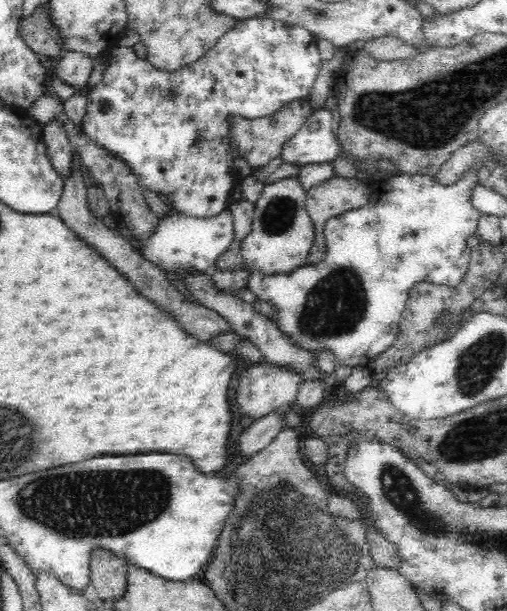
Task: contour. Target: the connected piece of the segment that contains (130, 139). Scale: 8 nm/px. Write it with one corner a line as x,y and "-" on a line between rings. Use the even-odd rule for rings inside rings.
248,18
243,21
237,22
236,25
228,33
225,33
217,45
207,51
201,59
195,61
193,65
177,70
174,72
168,72
155,68
152,64
147,62
146,57
139,57
133,47
119,47
113,49
109,55
109,65
105,69
105,75
103,75
103,81
99,85
95,85
95,89
91,89
91,93
88,93
88,104
86,114
82,123
82,129
86,132
87,137
92,139
99,147
103,147
106,151
110,152
110,155
117,156
117,159
126,163
129,166
130,171
136,175
139,187
147,187
147,189
153,189
155,193
158,193
160,197
170,199
173,206
178,211
184,211
185,214
194,215
194,217
215,217
219,211
224,210
228,205
229,191
232,191
233,185
235,185
235,171
233,171
233,157
229,153
229,115
239,115
245,119
255,119
265,117
265,115
271,115
275,111
279,111
281,107
288,105
290,102
302,99
305,96
309,96
309,91
314,85
317,73
324,63
321,60
318,48
317,38
312,35
303,27
298,27
297,24
289,24
287,22
261,19
261,18
-
200,137
200,144
195,146
195,139

